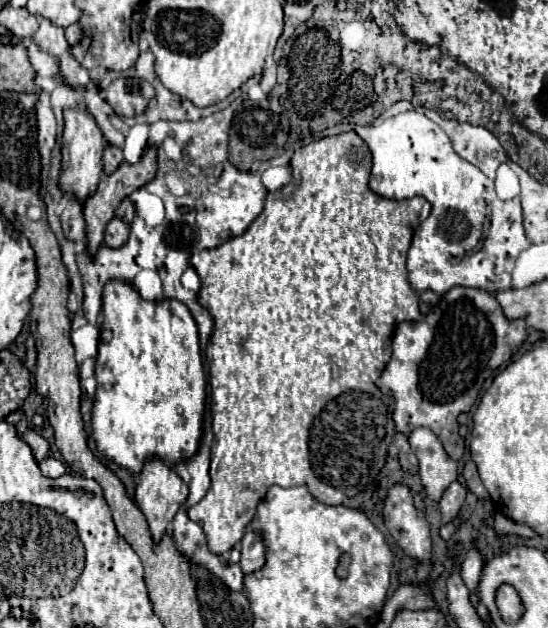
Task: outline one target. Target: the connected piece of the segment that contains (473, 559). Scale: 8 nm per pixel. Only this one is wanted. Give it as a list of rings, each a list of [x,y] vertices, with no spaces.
[[[471,549],[461,565],[461,579],[465,583],[465,587],[469,589],[469,599],[471,599],[471,605],[477,609],[479,605],[479,597],[477,597],[477,583],[479,583],[479,573],[481,573],[481,567],[483,567],[483,559],[481,559],[481,553],[477,549]]]

